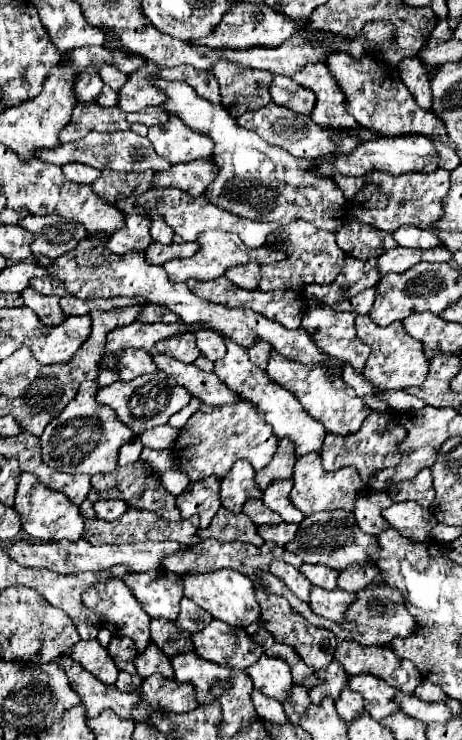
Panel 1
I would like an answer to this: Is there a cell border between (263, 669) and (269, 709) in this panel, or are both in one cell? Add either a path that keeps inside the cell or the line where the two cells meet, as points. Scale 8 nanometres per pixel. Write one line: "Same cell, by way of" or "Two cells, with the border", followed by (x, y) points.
Two cells, with the border (255, 689), (260, 690), (260, 692), (262, 692), (264, 696), (269, 696), (270, 698), (274, 698), (274, 700), (278, 700), (278, 702), (283, 703)

